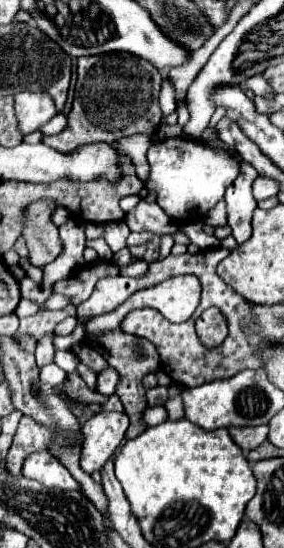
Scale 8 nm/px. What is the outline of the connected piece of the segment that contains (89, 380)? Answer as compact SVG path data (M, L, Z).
M81 361L77 363L77 373L83 377L83 381L91 387L91 389L95 389L95 381L97 381L97 373L95 371L91 371L87 365L83 365Z

